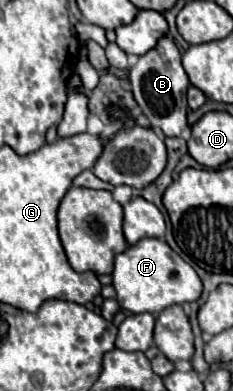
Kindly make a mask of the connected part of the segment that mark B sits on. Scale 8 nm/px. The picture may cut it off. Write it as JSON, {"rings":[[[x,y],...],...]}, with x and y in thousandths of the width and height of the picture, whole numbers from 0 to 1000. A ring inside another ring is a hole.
{"rings":[[[730,97],[687,102],[652,133],[601,143],[558,184],[558,210],[575,230],[575,256],[609,292],[635,302],[644,322],[687,332],[704,348],[773,348],[798,327],[798,230],[815,220],[807,194],[773,159],[773,128]]]}

